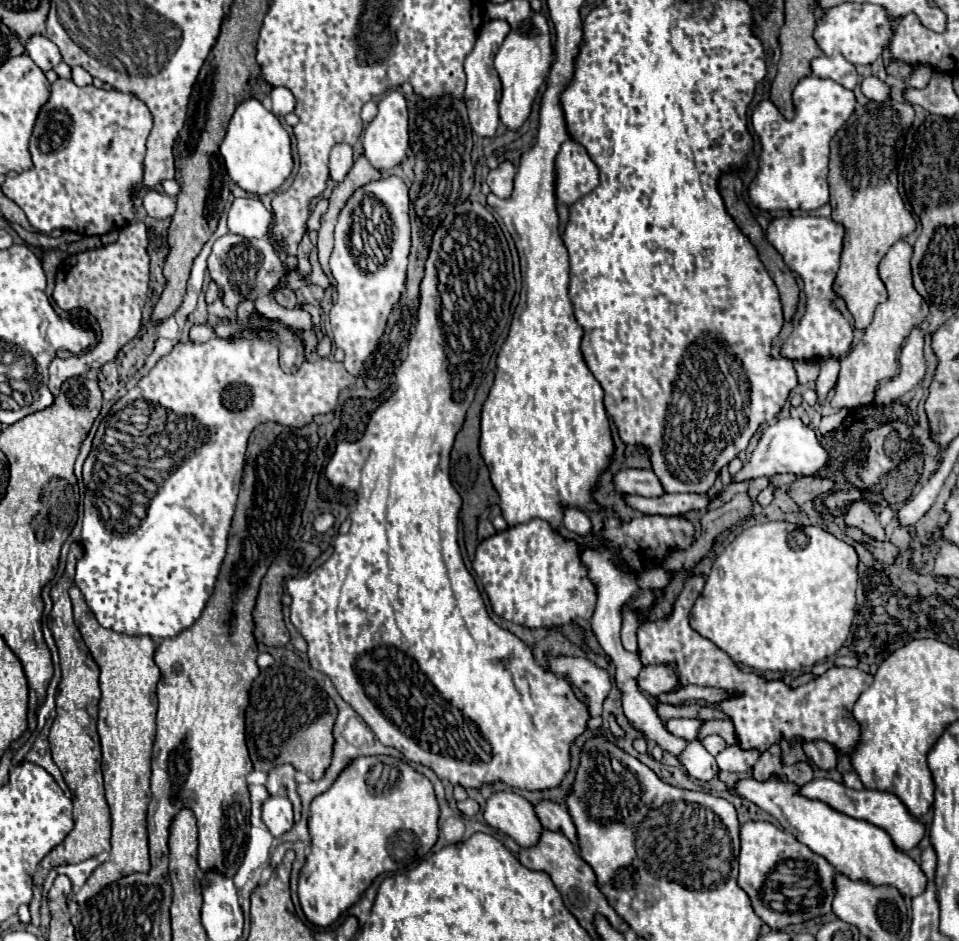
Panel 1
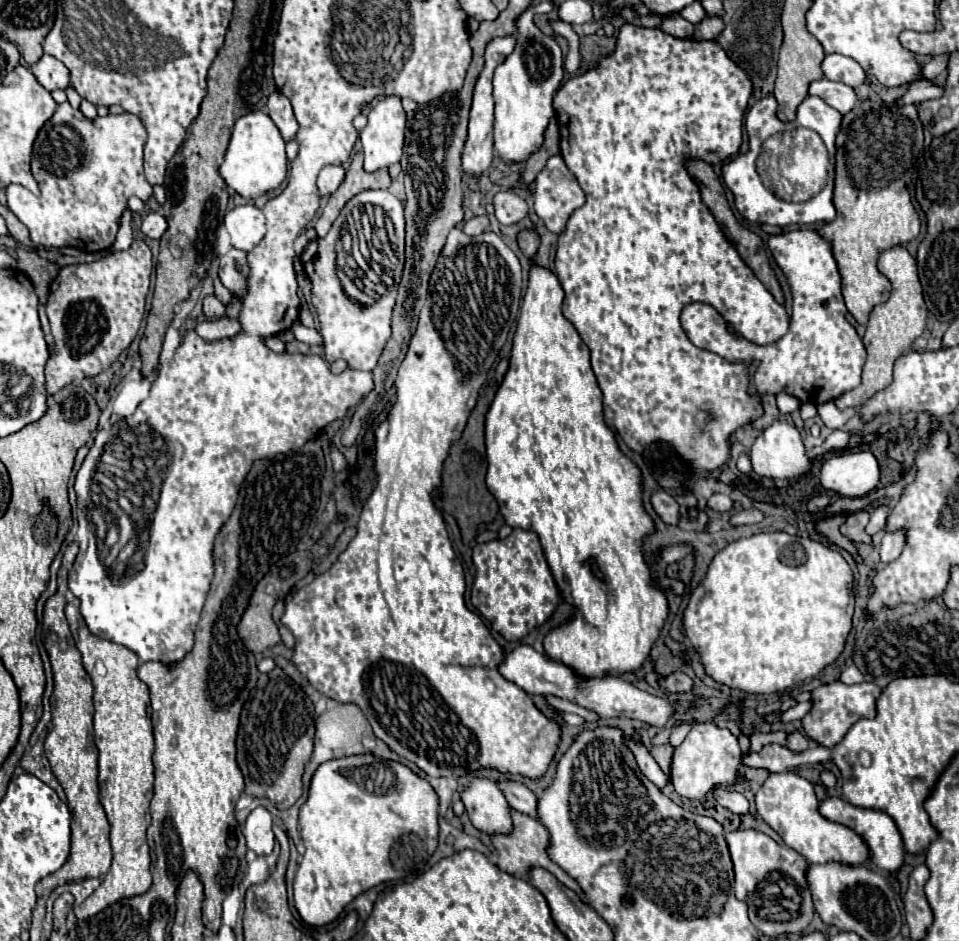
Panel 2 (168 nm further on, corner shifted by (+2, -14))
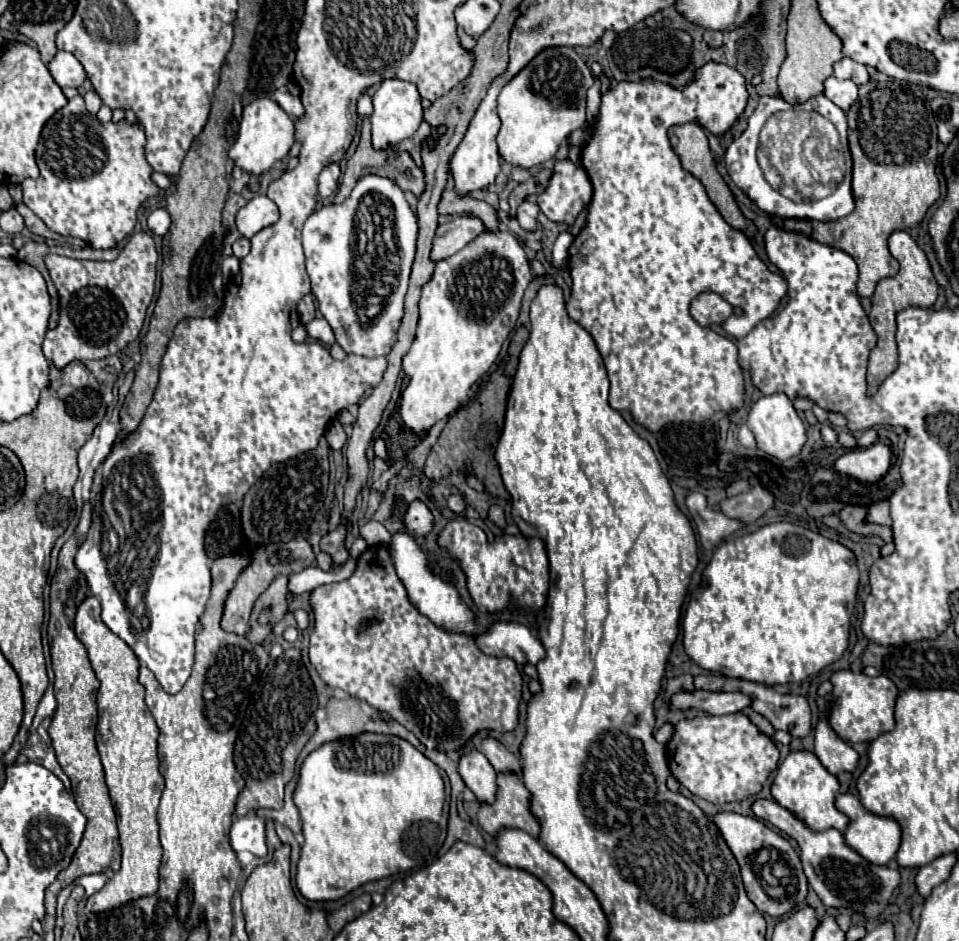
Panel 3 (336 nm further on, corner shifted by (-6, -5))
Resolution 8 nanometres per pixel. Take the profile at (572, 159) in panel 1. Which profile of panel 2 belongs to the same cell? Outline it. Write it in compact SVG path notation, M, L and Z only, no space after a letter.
M552 156L534 180L534 210L538 218L550 232L562 234L570 214L584 202L586 196L562 156Z

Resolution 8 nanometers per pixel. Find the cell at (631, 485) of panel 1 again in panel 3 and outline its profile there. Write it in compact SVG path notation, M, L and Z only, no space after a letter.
M688 493L686 507L698 527L700 541L706 549L712 549L716 543L720 543L720 539L742 527L740 521L726 517L722 511L712 511L706 505L706 497L702 493Z

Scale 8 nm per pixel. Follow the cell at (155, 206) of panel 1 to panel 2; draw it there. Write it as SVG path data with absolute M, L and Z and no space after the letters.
M150 212L142 220L142 232L148 238L162 238L162 234L166 232L166 226L168 226L166 218L162 214L156 214L156 212Z

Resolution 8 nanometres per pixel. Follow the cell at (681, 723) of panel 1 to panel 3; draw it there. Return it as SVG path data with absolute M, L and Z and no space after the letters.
M742 713L698 715L676 723L676 733L666 745L672 775L692 793L706 801L724 805L756 795L778 765L778 749Z

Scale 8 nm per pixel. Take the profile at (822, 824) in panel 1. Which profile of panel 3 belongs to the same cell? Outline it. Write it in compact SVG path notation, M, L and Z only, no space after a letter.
M794 751L790 753L776 769L774 781L772 781L772 797L778 805L788 809L794 817L804 821L804 825L814 831L826 831L826 829L838 829L846 831L848 829L848 817L834 807L834 797L838 791L838 779L828 773L818 757L808 751Z

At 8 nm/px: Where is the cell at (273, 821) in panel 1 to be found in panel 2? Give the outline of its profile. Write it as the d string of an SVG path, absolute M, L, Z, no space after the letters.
M256 808L250 812L242 824L242 836L246 838L246 848L254 850L258 856L268 856L274 848L272 814L266 808Z

